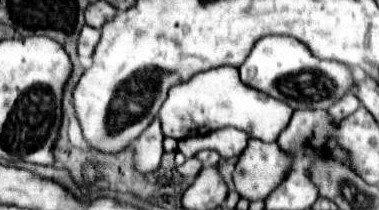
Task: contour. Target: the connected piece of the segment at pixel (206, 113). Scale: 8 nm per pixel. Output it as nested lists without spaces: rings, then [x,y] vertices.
[[[236,67],[208,69],[202,73],[196,73],[188,81],[172,85],[158,113],[164,137],[172,137],[176,141],[186,137],[196,137],[196,135],[208,135],[226,125],[242,129],[254,139],[276,141],[280,131],[288,125],[290,117],[292,117],[290,105],[244,85],[240,81]]]

